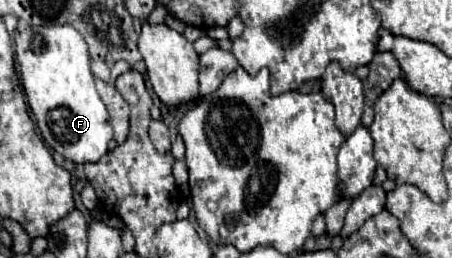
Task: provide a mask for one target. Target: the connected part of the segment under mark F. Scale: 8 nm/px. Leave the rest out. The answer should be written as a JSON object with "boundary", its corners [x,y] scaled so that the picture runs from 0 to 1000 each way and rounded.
{"boundary":[[[159,93],[66,101],[35,140],[35,233],[84,496],[128,597],[168,636],[221,620],[239,589],[239,550],[248,543],[239,426],[208,333],[208,295],[230,314],[243,306],[243,248],[230,233],[230,209],[208,233],[199,186],[195,155],[186,155]]]}

